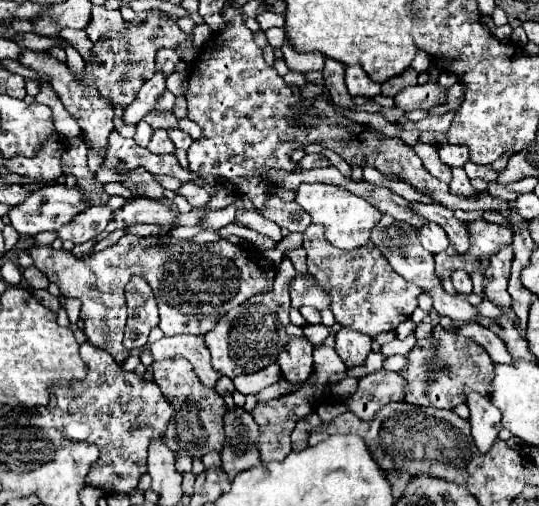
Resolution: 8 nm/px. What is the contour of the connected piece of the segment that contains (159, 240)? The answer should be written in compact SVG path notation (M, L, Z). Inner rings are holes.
M123 236L111 248L85 258L77 258L67 250L53 250L51 246L33 246L27 252L49 282L59 286L65 298L81 300L87 342L110 353L117 363L130 355L123 345L123 336L127 320L125 286L133 276L141 276L153 288L161 316L159 328L165 336L209 332L233 306L243 304L255 294L269 292L275 280L273 266L259 250L243 248L229 240L199 246L173 236Z

